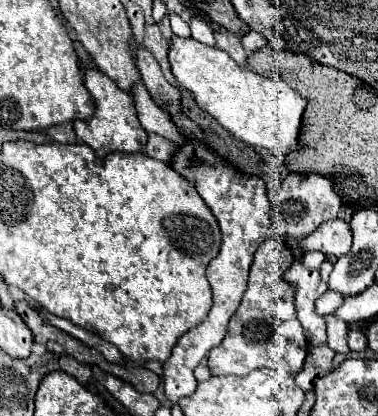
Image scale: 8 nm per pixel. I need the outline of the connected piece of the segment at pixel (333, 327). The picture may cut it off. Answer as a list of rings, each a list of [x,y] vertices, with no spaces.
[[[324,315],[324,321],[328,325],[328,347],[332,347],[336,353],[350,353],[348,349],[348,323],[336,319],[334,315]]]

